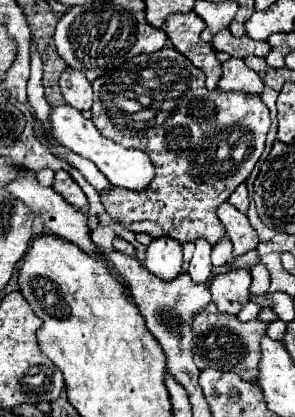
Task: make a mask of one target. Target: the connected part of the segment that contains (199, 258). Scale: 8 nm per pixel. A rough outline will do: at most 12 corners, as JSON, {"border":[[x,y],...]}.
{"border":[[195,241],[187,273],[195,283],[211,279],[211,245]]}

